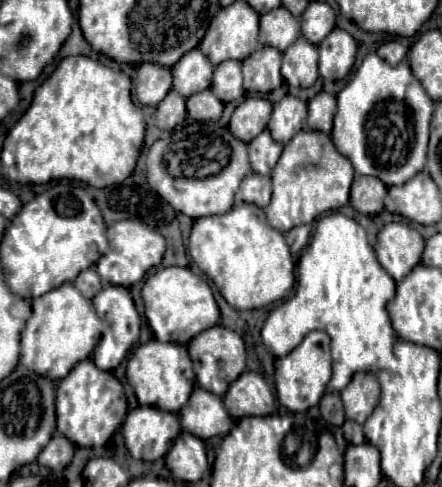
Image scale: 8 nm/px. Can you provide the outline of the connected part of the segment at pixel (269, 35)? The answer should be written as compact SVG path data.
M279 7L261 15L261 45L271 45L283 53L299 35L299 19L295 19L287 9Z

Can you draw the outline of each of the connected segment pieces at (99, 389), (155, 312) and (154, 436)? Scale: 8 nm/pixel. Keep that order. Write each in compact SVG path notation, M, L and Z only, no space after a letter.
M91 359L75 365L75 369L58 382L55 404L57 431L77 447L105 445L127 415L127 399L121 382L112 371L97 369Z
M189 267L159 269L145 281L141 295L145 303L145 317L151 325L153 335L159 341L187 345L191 337L199 335L211 325L217 325L219 321L219 307L215 303L209 283L203 277L195 275Z
M137 407L129 411L123 423L127 451L133 459L143 461L157 461L165 457L179 431L177 415L155 407Z

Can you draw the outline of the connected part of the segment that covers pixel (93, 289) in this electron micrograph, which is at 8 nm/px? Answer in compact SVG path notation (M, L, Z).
M87 269L87 271L79 273L79 277L75 279L73 285L75 285L75 287L83 293L83 297L87 297L87 299L93 299L95 293L101 291L101 281L99 281L99 275L97 275L95 269Z

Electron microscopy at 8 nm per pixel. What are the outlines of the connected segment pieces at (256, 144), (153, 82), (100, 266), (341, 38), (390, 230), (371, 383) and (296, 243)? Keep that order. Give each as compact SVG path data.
M265 129L263 133L259 133L259 137L255 137L255 141L249 143L251 169L259 175L269 175L271 169L275 167L275 163L279 161L281 151L283 151L283 145L273 141L271 133L267 133L267 129Z
M141 63L137 69L137 99L143 105L157 105L171 91L171 69Z
M129 219L117 221L107 229L107 237L109 237L111 251L107 255L103 255L96 263L97 271L99 271L103 283L131 287L137 281L141 281L145 277L145 273L151 267L157 267L163 259L163 253L165 253L163 235L159 235L157 231L149 229L147 225L143 225L139 221L129 221Z
M333 29L319 45L319 73L327 81L339 81L349 75L357 55L355 39L343 31Z
M389 223L377 235L375 253L381 267L399 283L415 265L421 263L423 237L405 223Z
M355 373L351 383L341 391L345 417L365 423L379 401L379 381L373 373Z
M299 225L299 227L285 233L285 241L287 241L293 255L301 253L307 247L309 237L311 237L311 229L313 229L311 225Z

